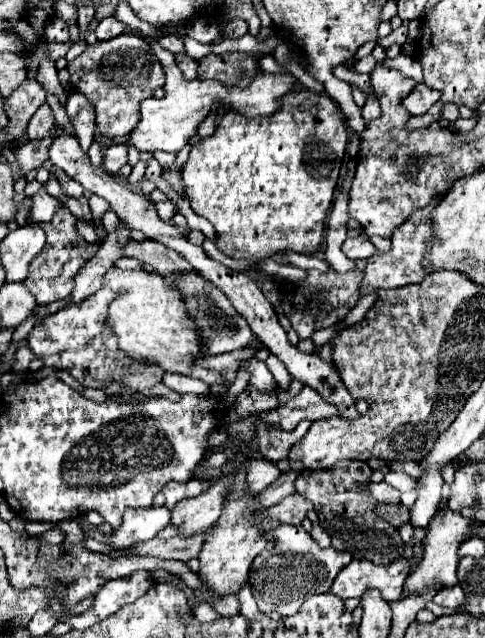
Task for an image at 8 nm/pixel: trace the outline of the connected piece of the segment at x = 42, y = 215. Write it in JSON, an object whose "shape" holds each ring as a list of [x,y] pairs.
{"shape":[[[43,188],[33,196],[33,204],[31,204],[31,214],[27,214],[27,216],[31,216],[35,222],[49,222],[51,218],[53,218],[53,214],[57,212],[57,208],[61,208],[63,204],[57,200],[57,198],[53,198],[53,196],[49,196]]]}

